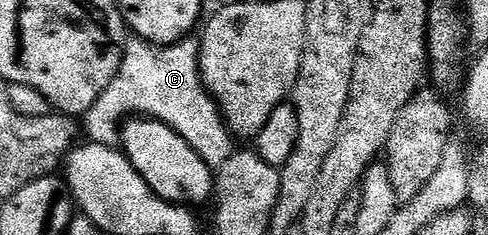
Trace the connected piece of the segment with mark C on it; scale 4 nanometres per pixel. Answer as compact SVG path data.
M186 37L179 43L168 45L136 41L129 48L124 48L121 68L99 101L95 101L91 118L97 123L105 123L109 119L109 111L113 115L133 111L129 113L140 113L159 123L166 123L172 131L179 133L179 137L183 137L183 141L187 141L187 145L191 145L191 149L195 149L195 153L199 153L204 163L217 169L235 154L235 139L216 99L210 96L201 82L199 47L191 40Z

